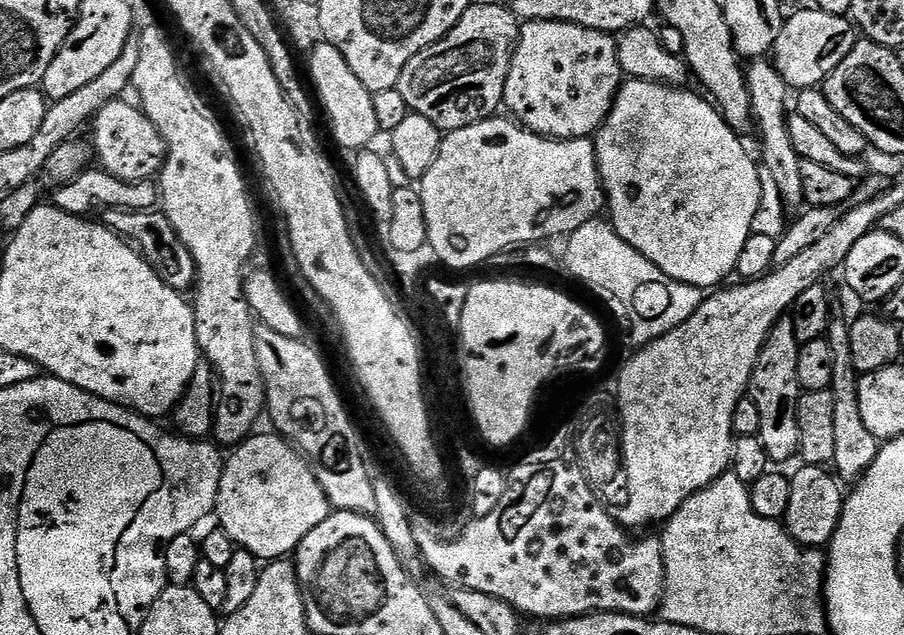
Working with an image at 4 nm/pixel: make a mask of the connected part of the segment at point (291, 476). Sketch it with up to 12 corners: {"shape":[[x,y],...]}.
{"shape":[[285,437],[227,457],[215,519],[257,561],[291,557],[330,515]]}

